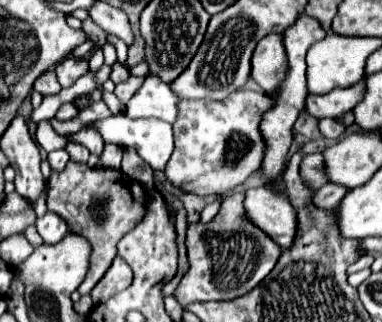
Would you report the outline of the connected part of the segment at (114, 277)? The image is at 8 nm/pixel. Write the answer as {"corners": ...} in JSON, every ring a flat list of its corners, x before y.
{"corners":[[117,256,113,260,113,268,107,270,107,274,99,280,99,284,91,290,91,298,93,298,93,304,101,304,105,300,109,300,111,296,115,296,117,292,125,290,131,280,133,280,133,272,131,268]]}

